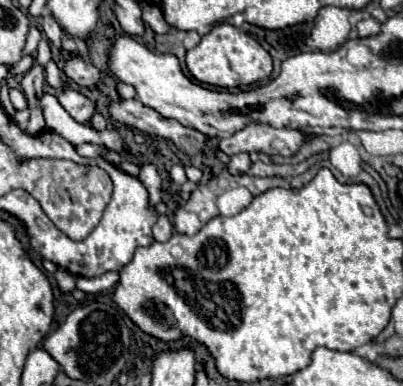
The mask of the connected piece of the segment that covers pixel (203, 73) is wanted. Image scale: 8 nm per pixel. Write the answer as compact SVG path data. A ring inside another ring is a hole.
M216 24L212 32L208 32L200 44L186 52L186 66L190 74L202 82L216 88L242 88L256 82L264 82L272 74L272 58L270 54L246 32L230 26L230 24Z

